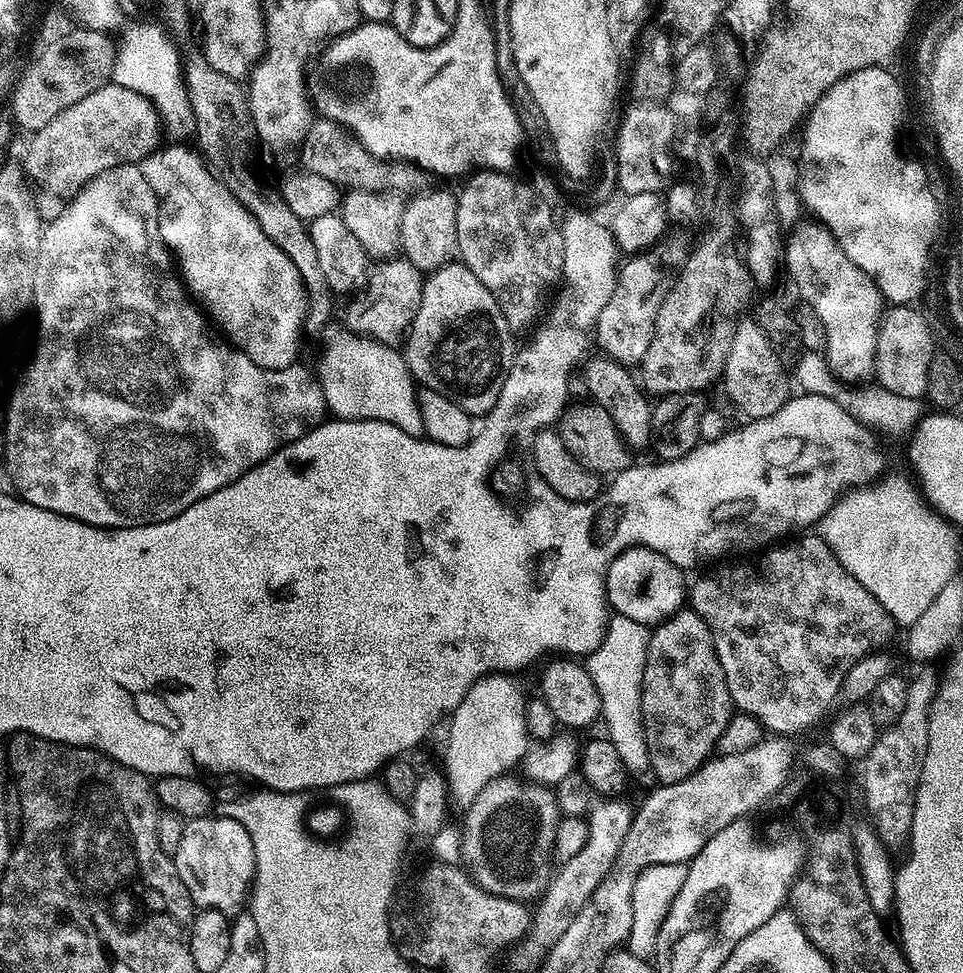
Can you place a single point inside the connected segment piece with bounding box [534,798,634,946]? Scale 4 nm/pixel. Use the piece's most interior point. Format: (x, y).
(608, 823)

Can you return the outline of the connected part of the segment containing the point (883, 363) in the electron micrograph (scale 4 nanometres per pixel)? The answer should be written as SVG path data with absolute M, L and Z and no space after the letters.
M892 306L885 311L878 329L875 379L879 387L902 398L920 400L926 393L930 358L938 344L932 341L932 328L916 306Z

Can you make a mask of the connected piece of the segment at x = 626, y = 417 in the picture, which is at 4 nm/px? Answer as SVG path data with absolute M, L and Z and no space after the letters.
M609 354L597 355L589 355L582 364L582 379L588 387L591 403L607 410L622 441L627 442L633 449L635 447L647 449L652 439L653 405L650 400L648 404L647 398L649 399L649 397L646 395L641 381L637 379L629 365L619 364Z

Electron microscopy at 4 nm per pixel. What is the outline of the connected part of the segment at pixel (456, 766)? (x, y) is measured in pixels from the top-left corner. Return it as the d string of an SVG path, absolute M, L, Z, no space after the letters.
M489 674L475 684L454 709L448 724L447 791L464 802L471 802L491 780L501 779L521 763L530 747L528 704L512 674Z

